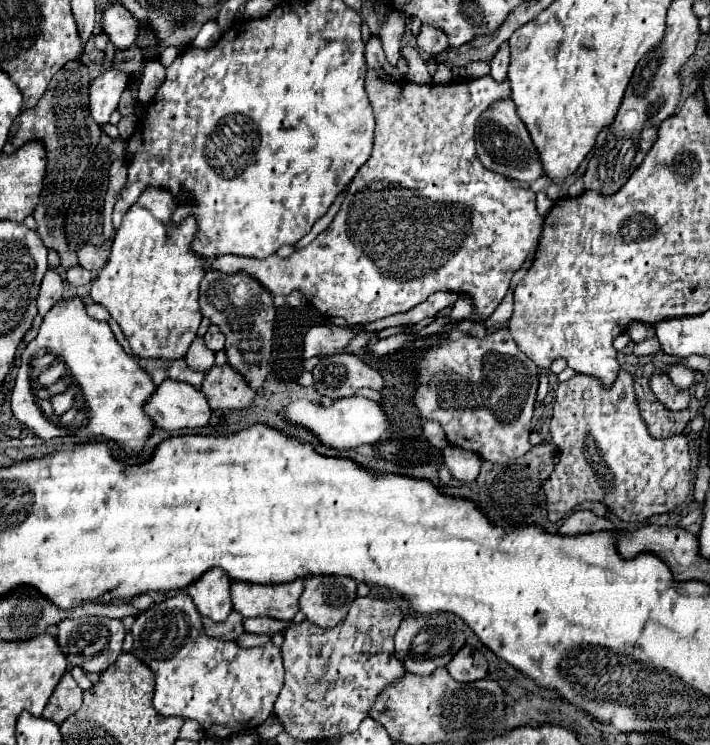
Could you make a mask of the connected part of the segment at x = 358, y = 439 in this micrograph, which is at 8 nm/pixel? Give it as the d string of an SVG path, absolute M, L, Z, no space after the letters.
M346 397L346 399L336 399L330 407L316 405L310 401L294 401L286 407L286 417L292 423L304 425L310 429L320 443L336 449L352 449L358 445L374 445L378 443L388 431L390 431L390 419L382 411L382 407L376 401L370 401L366 397Z

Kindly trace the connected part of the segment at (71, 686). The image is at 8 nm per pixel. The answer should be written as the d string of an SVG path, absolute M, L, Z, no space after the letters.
M68 667L66 673L62 675L62 681L56 685L42 717L50 719L54 723L62 723L66 717L76 713L80 709L80 705L82 705L82 689L72 679L70 667Z

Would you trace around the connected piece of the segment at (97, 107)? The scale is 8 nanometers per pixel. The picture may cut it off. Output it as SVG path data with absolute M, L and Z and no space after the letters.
M108 69L90 83L90 113L98 125L108 123L112 111L118 107L122 93L130 85L130 75Z

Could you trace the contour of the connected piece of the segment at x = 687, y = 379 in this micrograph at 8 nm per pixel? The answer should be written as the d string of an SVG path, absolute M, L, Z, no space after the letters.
M674 365L670 371L668 371L672 383L680 389L690 389L694 385L694 371L692 369L686 369L682 365Z

